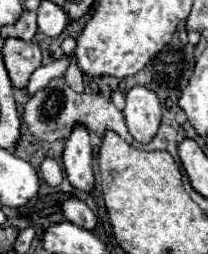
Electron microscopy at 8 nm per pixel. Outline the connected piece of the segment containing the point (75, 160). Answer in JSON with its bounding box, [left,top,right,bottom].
[64,125,96,193]

